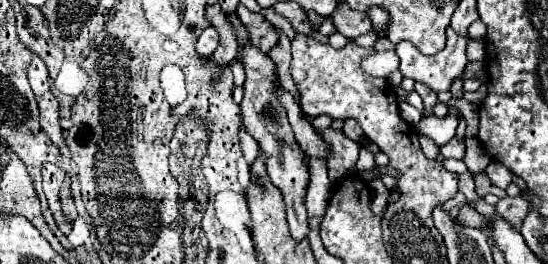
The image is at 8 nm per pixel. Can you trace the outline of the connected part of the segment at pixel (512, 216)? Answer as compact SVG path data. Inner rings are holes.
M505 196L505 198L499 200L499 204L495 206L495 210L497 210L497 214L499 214L503 220L507 220L515 230L519 230L521 228L521 222L523 222L523 218L529 214L531 206L529 206L529 202L527 202L523 196L517 196L517 198Z

